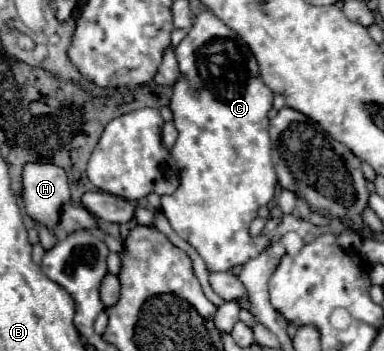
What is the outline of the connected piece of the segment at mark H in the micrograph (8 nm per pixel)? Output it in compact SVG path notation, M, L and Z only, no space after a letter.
M24 164L22 200L28 216L52 228L58 222L62 204L70 200L66 172L62 172L56 164Z

